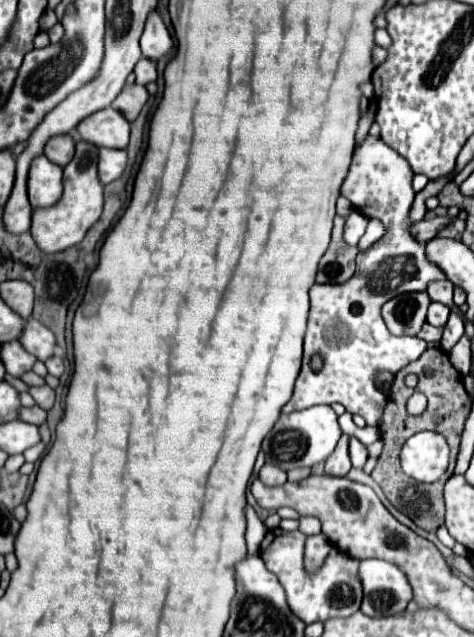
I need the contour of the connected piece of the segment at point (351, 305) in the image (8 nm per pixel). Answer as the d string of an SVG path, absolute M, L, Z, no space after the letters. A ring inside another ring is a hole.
M367 135L363 145L355 149L351 169L349 169L349 173L347 173L347 177L341 185L341 195L347 197L353 208L359 209L363 215L381 219L387 233L371 249L359 253L357 273L347 283L343 283L343 285L317 285L315 283L311 287L311 315L309 315L309 327L307 327L307 335L305 335L303 369L297 377L293 397L281 409L281 413L287 415L287 413L309 409L309 407L321 405L321 403L323 405L341 403L349 413L357 413L357 415L365 417L367 425L377 427L381 423L381 415L383 415L383 409L385 409L385 403L387 403L387 397L379 391L379 387L375 383L377 373L379 371L397 373L403 367L407 367L411 361L417 361L423 355L423 351L425 351L425 341L423 339L405 337L405 335L395 337L395 335L389 333L389 329L385 327L385 321L381 319L381 307L391 297L397 297L399 293L407 293L407 291L423 291L423 283L447 279L445 273L439 267L435 267L435 263L429 263L429 259L425 255L427 243L421 243L411 235L413 221L409 219L409 211L411 211L411 205L413 205L413 199L415 199L411 179L413 179L413 171L411 171L407 159L401 157L397 151L393 151L389 145L385 145L381 139L375 139L375 137ZM315 353L321 353L325 357L325 365L319 373L313 371L311 365L309 365L309 361Z

